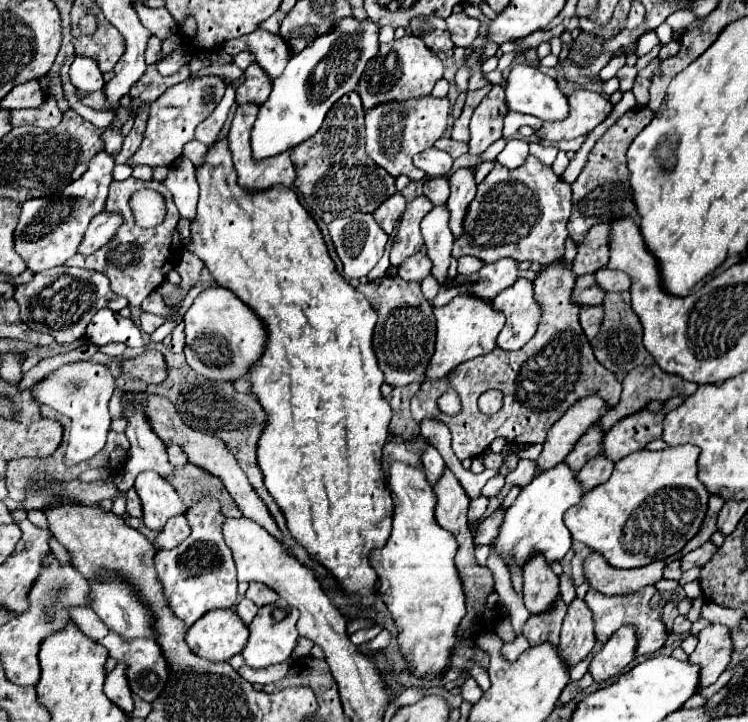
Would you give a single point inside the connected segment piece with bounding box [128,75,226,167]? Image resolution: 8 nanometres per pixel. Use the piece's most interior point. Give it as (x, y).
(174, 115)

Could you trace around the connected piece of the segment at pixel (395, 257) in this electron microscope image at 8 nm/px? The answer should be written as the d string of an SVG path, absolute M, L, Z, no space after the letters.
M418 195L416 199L412 199L408 203L408 207L400 219L396 239L390 249L390 263L392 265L400 265L402 261L412 257L414 253L418 253L420 247L424 245L424 239L420 235L420 221L428 213L428 209L432 209L432 201L428 201L426 195Z

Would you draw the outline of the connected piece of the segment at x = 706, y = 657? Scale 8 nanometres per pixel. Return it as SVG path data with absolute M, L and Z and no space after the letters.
M708 625L698 635L698 645L688 657L692 665L700 667L700 685L704 689L712 685L728 667L732 653L730 631L726 625Z

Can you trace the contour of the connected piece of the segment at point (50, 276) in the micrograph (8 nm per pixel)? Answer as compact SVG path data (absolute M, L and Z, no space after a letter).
M56 267L36 273L30 283L20 283L14 287L14 297L20 303L20 315L24 323L46 323L46 333L50 333L58 343L68 343L84 337L88 321L98 309L110 307L120 311L126 301L112 293L110 281L104 273L78 269L78 267Z

